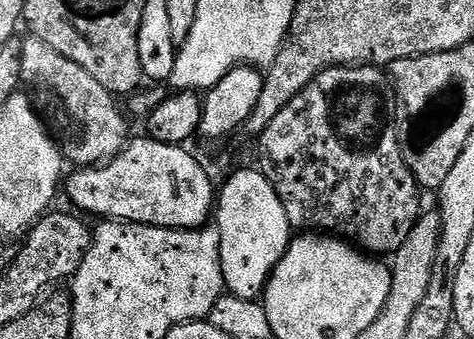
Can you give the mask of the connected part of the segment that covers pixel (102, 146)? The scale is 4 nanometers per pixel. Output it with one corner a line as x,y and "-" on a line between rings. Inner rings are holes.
33,35
27,38
27,41
21,42
20,51
20,71
23,82
47,81
54,88
55,95
62,100
67,115
74,120
74,125
78,128
78,138
75,139
74,145
65,146
65,160
75,161
73,164
78,167
93,167
110,161
132,137
129,125
131,122
123,106
122,109
118,106
119,98
109,93
104,83
92,79
92,75
88,75
88,71
84,71
80,63
72,63
72,59
60,55
56,47
48,47
48,43

